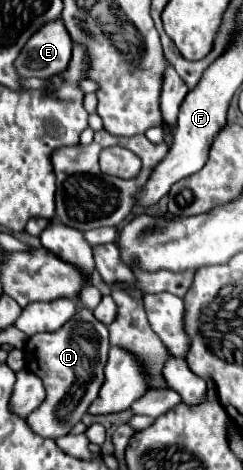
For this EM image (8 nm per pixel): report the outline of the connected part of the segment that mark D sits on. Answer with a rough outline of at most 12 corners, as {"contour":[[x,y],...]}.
{"contour":[[90,309],[32,335],[26,367],[46,399],[30,429],[58,439],[104,383],[110,339]]}

